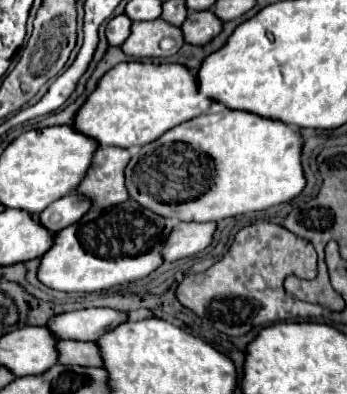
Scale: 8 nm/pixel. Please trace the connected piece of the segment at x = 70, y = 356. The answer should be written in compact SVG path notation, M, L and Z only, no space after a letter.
M60 341L58 351L64 365L104 365L100 347L94 341Z

